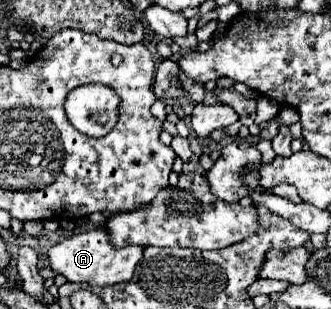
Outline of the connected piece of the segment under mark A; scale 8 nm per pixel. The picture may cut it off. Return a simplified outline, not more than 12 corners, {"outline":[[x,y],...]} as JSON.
{"outline":[[104,230],[76,232],[48,250],[68,282],[120,284],[142,246],[114,248]]}

